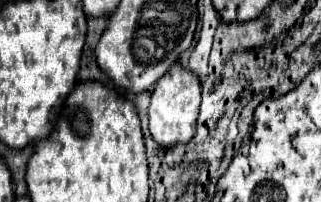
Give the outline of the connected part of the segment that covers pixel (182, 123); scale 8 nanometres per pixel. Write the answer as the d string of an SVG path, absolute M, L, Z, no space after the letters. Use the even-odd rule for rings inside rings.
M179 63L171 65L171 69L157 81L157 85L151 93L149 133L163 147L171 147L177 143L189 143L191 137L195 135L199 105L201 105L199 77L195 77L195 73L191 73L189 69L185 69Z

